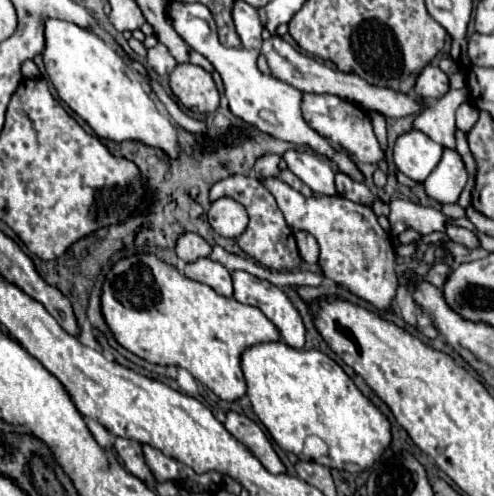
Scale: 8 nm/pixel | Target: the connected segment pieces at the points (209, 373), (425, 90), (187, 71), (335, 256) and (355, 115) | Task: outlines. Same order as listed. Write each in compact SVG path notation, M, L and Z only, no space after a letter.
M136 254L112 266L102 288L102 314L114 338L126 350L152 364L186 368L198 382L202 382L218 398L228 402L234 402L246 394L246 380L240 368L242 352L260 342L280 340L278 328L262 314L260 308L220 296L210 286L186 278L174 266L160 262L152 254Z
M428 64L420 72L420 76L416 80L416 86L414 86L414 94L424 98L424 100L438 100L448 90L450 90L448 76L438 66L432 66L432 64Z
M178 64L170 74L170 88L180 104L196 114L216 112L220 104L220 94L212 76L194 64Z
M280 178L262 182L278 202L286 224L294 232L308 232L320 246L318 266L322 274L336 284L350 290L354 296L374 304L378 310L390 310L396 296L398 278L394 272L394 246L392 236L378 224L370 206L352 202L344 196L302 196L298 190L284 184Z
M302 94L302 116L306 120L306 124L316 130L320 136L324 136L326 140L330 140L332 144L342 146L350 156L354 156L358 162L364 164L376 164L382 160L382 152L378 146L378 140L374 136L372 124L368 114L356 106L354 102L348 102L344 98L338 98L334 94Z

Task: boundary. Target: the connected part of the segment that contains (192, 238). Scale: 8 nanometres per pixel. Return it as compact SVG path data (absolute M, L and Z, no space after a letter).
M184 232L176 240L176 254L184 262L196 262L198 258L210 256L210 252L212 252L212 246L194 232Z

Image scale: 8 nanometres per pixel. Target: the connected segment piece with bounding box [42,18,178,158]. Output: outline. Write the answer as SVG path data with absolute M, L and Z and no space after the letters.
M48 18L44 22L46 46L42 52L46 74L54 84L58 96L88 122L88 126L100 136L114 142L140 140L148 146L166 150L170 158L178 154L176 128L160 114L156 102L146 94L140 76L130 64L98 34L88 28L80 28L72 22Z

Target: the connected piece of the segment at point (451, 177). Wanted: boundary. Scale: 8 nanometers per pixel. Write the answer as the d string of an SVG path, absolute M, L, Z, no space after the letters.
M444 148L442 160L424 180L424 188L426 188L426 194L438 200L440 204L454 204L466 180L468 180L468 172L464 168L460 154L456 150Z

